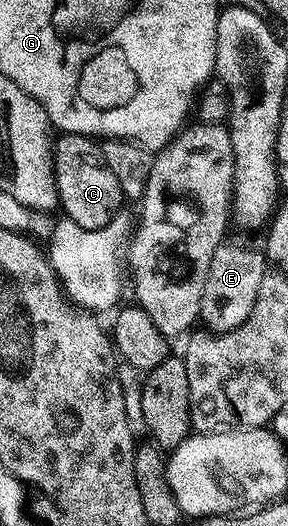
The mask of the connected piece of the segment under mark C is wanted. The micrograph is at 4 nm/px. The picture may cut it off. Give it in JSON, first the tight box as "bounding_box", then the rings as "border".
{"bounding_box":[53,134,125,229],"border":[[[60,134],[53,143],[53,162],[55,164],[55,184],[59,194],[59,207],[66,218],[71,219],[81,229],[101,229],[113,221],[115,215],[120,214],[122,203],[125,203],[125,196],[121,185],[117,185],[117,177],[113,177],[113,169],[105,165],[99,148],[94,138],[86,135]]]}

